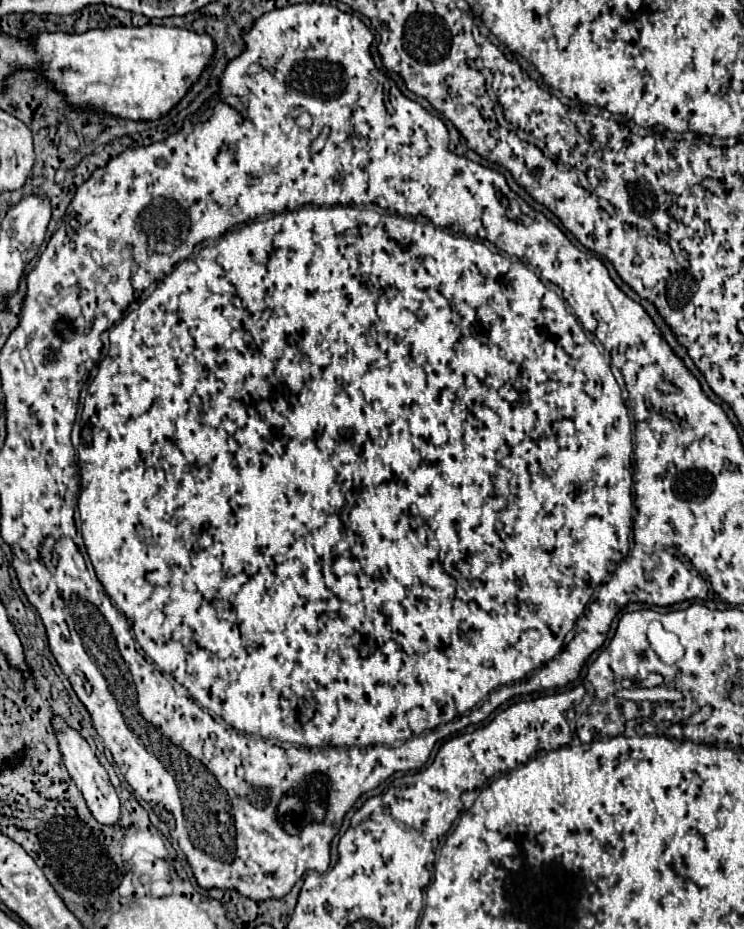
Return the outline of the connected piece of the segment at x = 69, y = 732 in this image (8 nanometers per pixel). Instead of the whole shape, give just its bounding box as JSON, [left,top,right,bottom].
[51,716,119,826]

